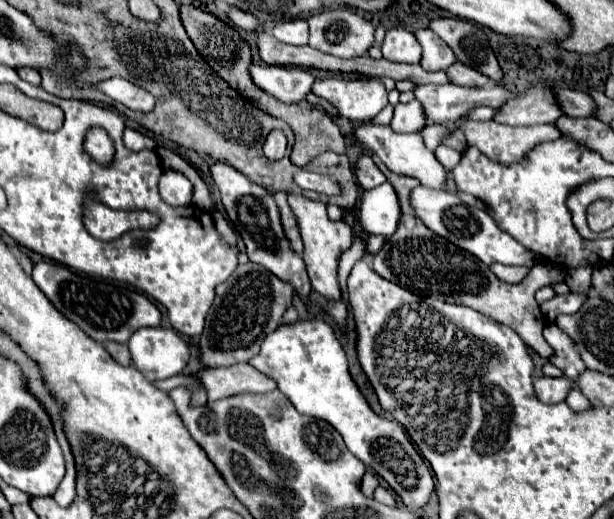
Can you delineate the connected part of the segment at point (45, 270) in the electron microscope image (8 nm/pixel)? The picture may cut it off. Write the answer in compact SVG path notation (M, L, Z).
M40 261L32 271L34 283L42 289L42 293L56 305L56 309L74 321L86 335L102 341L118 341L126 343L130 335L140 327L158 327L160 311L158 307L142 293L124 285L106 283L102 279L92 279L86 275L78 275L64 265L54 261Z

